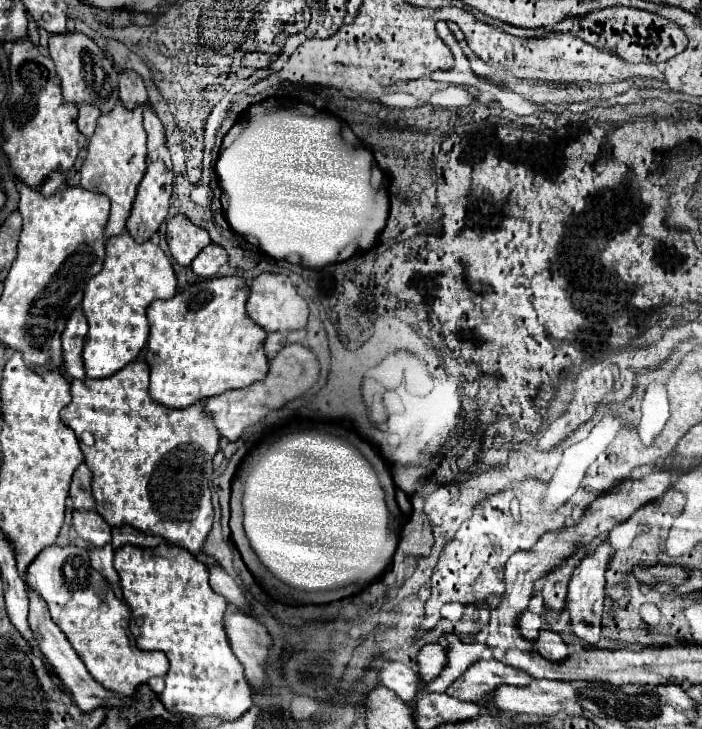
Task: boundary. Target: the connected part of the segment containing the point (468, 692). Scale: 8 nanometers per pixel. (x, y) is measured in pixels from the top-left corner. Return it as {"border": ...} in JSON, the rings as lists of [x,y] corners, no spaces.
{"border":[[[480,660],[474,662],[462,676],[458,676],[448,686],[448,696],[454,696],[464,702],[474,702],[488,710],[488,704],[484,704],[484,696],[492,692],[492,688],[498,688],[500,684],[508,686],[528,686],[532,676],[528,676],[524,670],[512,668],[508,664],[502,664],[498,660]]]}

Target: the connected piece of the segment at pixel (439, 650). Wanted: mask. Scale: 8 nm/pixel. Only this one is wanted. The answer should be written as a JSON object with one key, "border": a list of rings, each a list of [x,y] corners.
{"border":[[[426,644],[418,652],[418,672],[424,684],[432,682],[446,666],[446,650],[440,644]]]}

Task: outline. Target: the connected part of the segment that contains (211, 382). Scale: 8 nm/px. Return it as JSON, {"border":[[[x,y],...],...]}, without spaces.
{"border":[[[214,278],[200,280],[170,300],[156,300],[148,306],[150,336],[146,344],[144,362],[150,368],[150,396],[156,404],[166,408],[188,408],[210,396],[224,394],[228,390],[248,388],[250,384],[264,380],[268,374],[268,358],[264,354],[266,330],[254,324],[246,314],[248,284],[242,278]]]}

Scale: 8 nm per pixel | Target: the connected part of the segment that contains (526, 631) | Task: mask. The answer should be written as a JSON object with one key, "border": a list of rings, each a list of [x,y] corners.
{"border":[[[524,612],[520,616],[520,624],[518,624],[518,630],[520,634],[526,638],[526,640],[536,640],[536,636],[540,634],[540,630],[544,630],[544,622],[538,614],[532,614],[532,612]]]}

